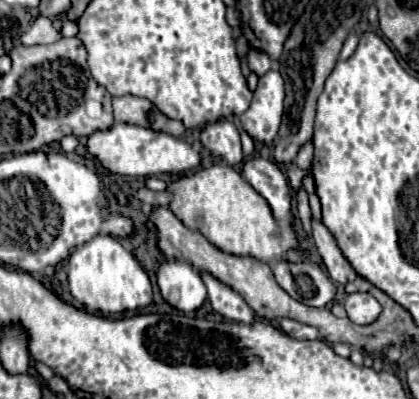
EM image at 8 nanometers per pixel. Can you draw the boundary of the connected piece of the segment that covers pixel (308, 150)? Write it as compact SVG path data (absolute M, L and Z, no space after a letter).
M309 140L309 142L305 142L305 144L303 144L303 148L299 150L299 154L297 154L297 158L295 158L297 166L299 166L299 168L303 168L303 170L307 170L307 168L312 165L313 154L314 147L311 146L311 140Z

